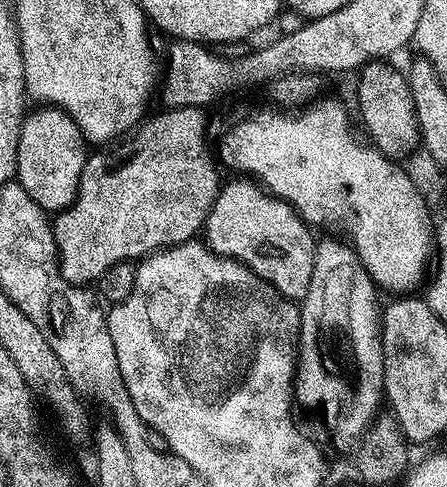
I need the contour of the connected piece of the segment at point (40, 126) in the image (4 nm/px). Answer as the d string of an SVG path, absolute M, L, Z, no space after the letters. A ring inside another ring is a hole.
M38 106L23 119L20 130L20 142L18 143L18 170L17 183L28 190L32 202L39 204L43 212L57 214L70 205L78 193L78 183L82 177L82 171L86 165L88 155L88 141L82 135L81 126L70 116L69 112L57 106Z

